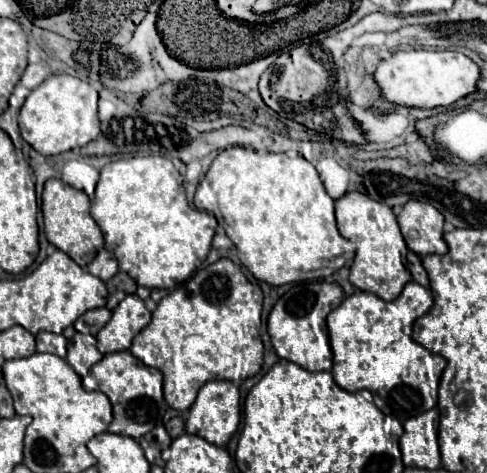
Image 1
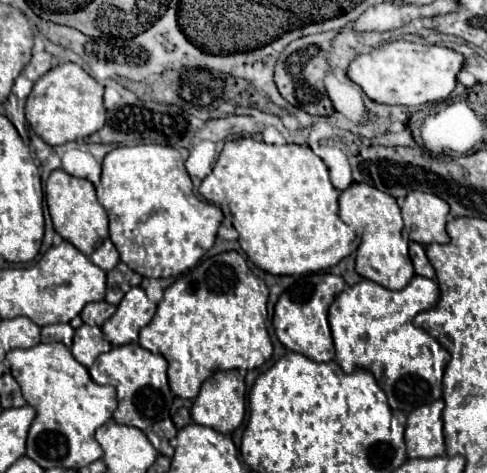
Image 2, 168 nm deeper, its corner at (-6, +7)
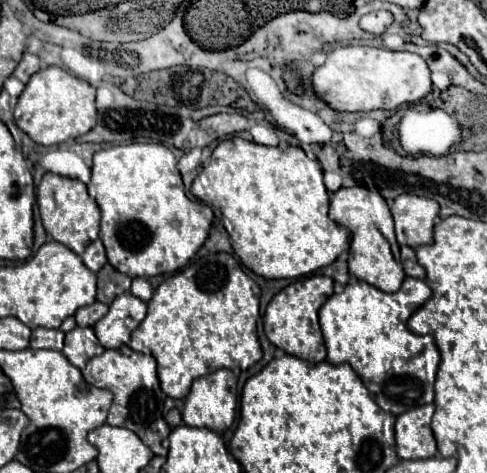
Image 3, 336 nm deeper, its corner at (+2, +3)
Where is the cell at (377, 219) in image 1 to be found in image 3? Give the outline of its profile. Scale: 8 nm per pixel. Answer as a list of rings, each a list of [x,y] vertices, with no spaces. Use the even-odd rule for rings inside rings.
[[[342,187],[336,193],[332,193],[328,214],[332,221],[344,225],[350,231],[352,239],[350,257],[348,257],[350,275],[374,285],[384,293],[398,291],[406,275],[400,263],[400,249],[394,237],[392,215],[384,197],[376,191],[368,191],[366,187],[350,187],[350,189]],[[392,245],[394,245],[394,257],[392,257]]]

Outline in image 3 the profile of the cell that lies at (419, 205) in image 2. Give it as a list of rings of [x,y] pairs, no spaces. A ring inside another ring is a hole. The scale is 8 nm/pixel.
[[[404,193],[394,199],[390,211],[396,223],[398,241],[402,239],[402,243],[412,249],[420,245],[430,245],[434,241],[432,229],[440,211],[436,201]]]

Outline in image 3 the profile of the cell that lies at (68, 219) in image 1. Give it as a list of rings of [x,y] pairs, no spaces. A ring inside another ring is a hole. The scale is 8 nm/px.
[[[44,173],[40,185],[38,185],[38,209],[40,209],[40,217],[44,223],[46,233],[66,245],[68,249],[72,249],[74,253],[82,255],[84,249],[98,239],[100,233],[100,209],[96,205],[94,199],[90,199],[86,185],[82,181],[76,179],[68,179],[68,177],[60,177],[54,173]]]

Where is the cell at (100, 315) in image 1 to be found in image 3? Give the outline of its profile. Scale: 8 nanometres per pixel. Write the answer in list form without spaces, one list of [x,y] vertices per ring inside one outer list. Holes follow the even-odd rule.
[[[96,301],[96,303],[88,305],[88,307],[80,307],[80,309],[76,311],[74,319],[76,319],[78,327],[92,327],[92,325],[94,325],[96,321],[100,321],[106,313],[108,313],[108,305]]]

